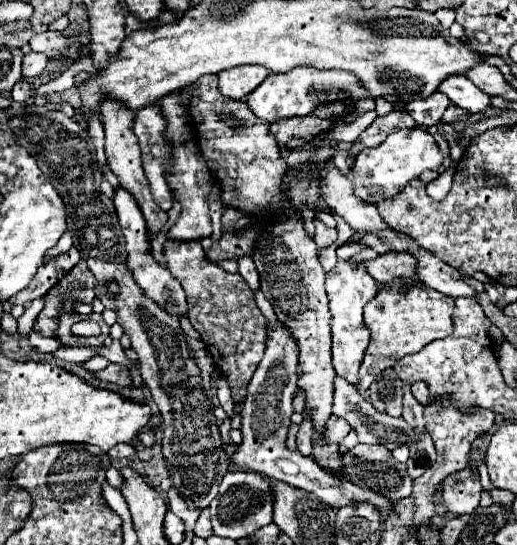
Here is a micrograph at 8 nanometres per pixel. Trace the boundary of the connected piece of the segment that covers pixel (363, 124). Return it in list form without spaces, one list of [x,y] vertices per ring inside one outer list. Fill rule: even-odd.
[[[375,110],[364,113],[350,124],[338,124],[333,131],[328,133],[328,138],[335,139],[340,142],[353,143],[359,137],[360,133],[364,131],[377,118]]]

